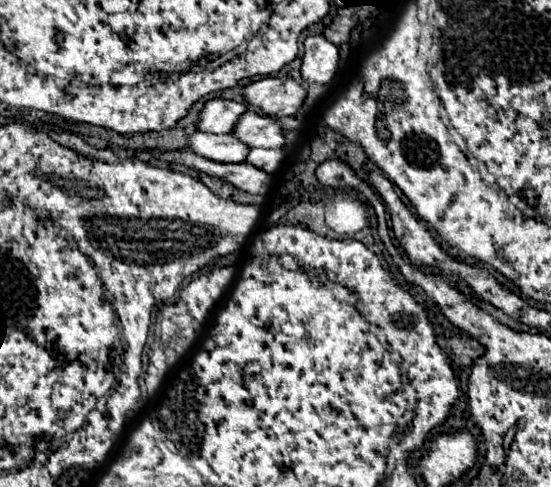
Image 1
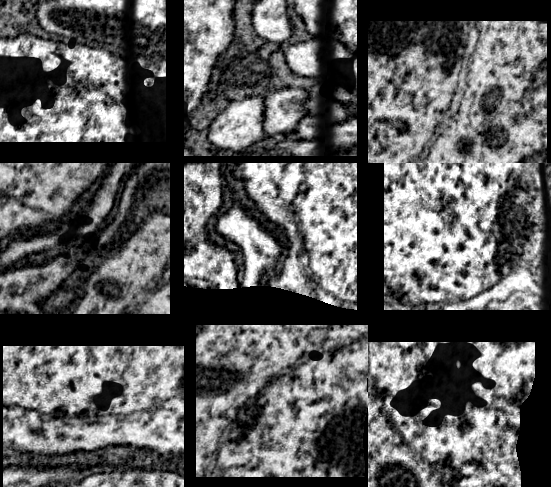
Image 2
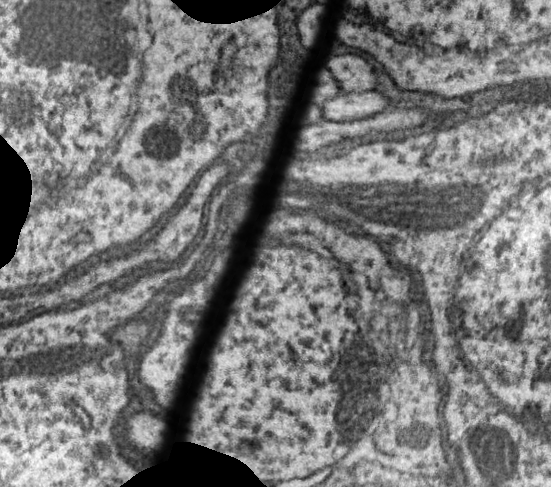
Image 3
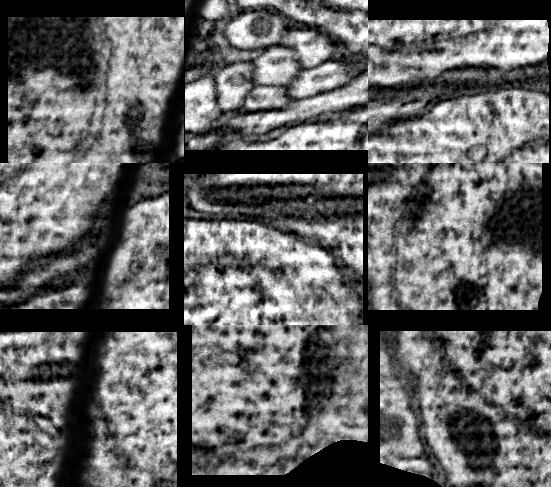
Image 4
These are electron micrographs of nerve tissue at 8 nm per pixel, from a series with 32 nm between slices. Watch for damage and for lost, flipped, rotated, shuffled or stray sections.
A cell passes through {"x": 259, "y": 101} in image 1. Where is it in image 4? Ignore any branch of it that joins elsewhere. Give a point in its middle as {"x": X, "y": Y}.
{"x": 254, "y": 30}

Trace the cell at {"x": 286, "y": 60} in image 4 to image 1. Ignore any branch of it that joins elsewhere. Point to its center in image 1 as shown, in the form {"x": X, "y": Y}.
{"x": 258, "y": 131}

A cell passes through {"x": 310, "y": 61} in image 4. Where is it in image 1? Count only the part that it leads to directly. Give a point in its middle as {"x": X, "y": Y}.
{"x": 218, "y": 117}

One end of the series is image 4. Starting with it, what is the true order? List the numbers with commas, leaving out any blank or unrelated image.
4, 2, 3, 1

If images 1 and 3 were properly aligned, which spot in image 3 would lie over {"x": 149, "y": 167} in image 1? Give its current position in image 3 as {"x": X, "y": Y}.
{"x": 420, "y": 133}

